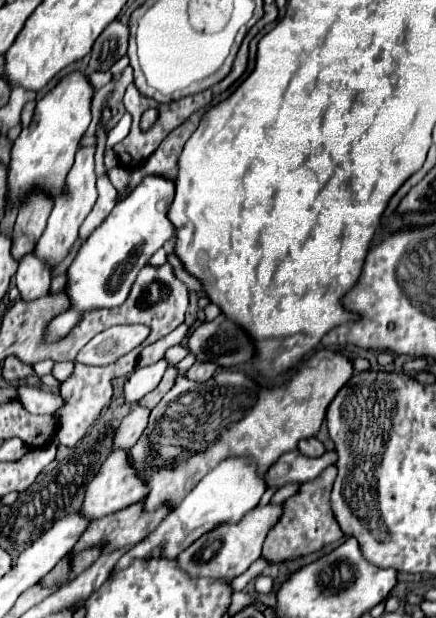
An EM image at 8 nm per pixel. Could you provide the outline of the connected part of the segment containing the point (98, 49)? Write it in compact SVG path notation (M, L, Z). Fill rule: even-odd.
M119 20L111 22L111 26L107 26L107 30L103 30L103 34L95 40L87 68L93 72L99 70L107 72L121 56L125 56L127 38L129 38L127 26L123 26Z

